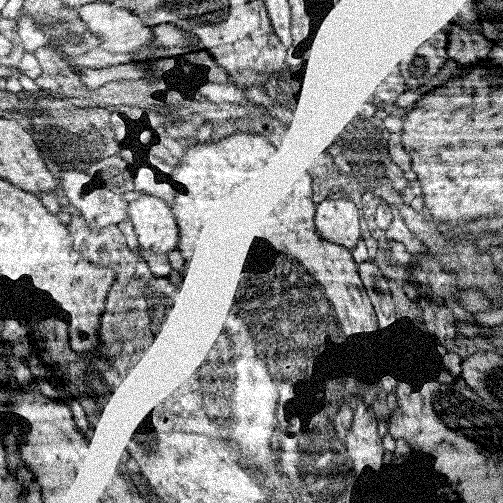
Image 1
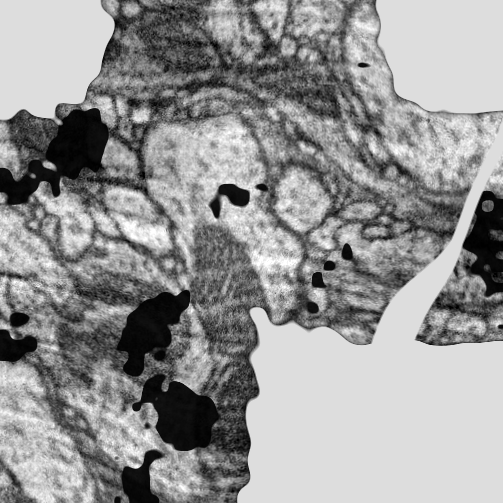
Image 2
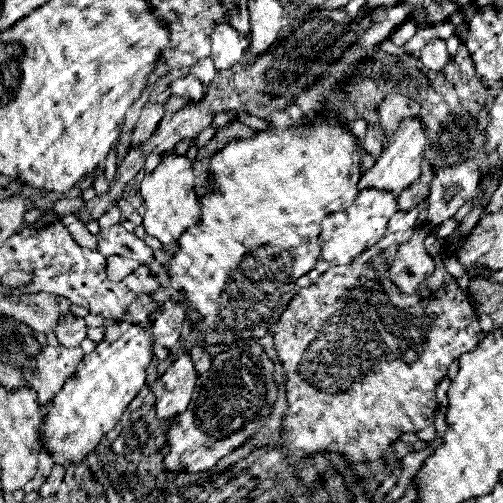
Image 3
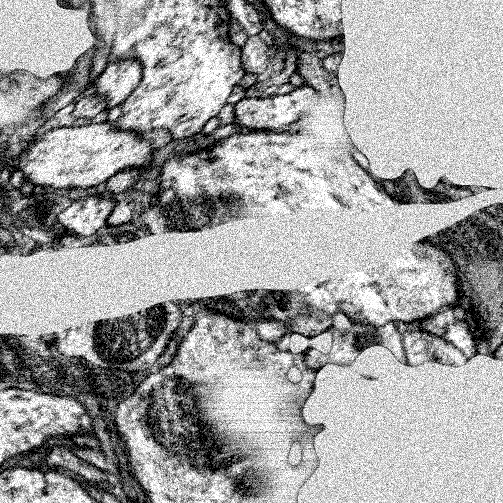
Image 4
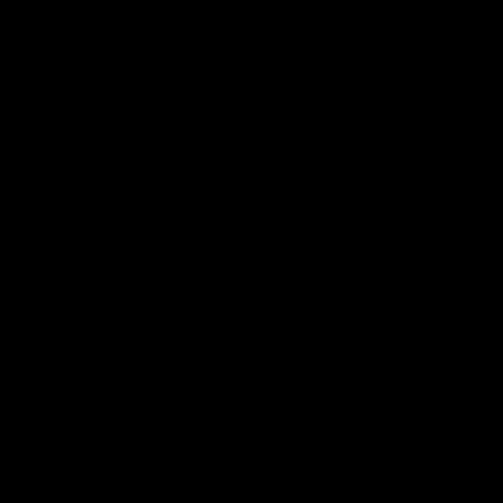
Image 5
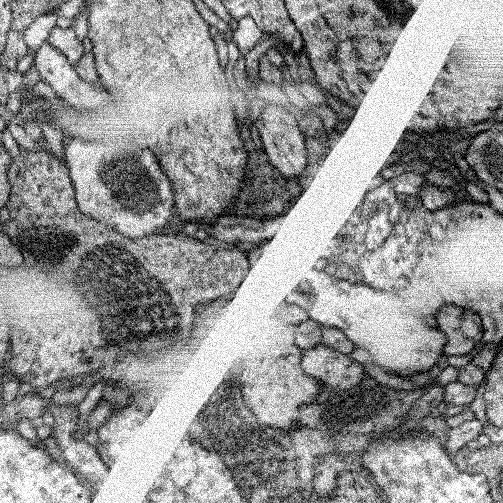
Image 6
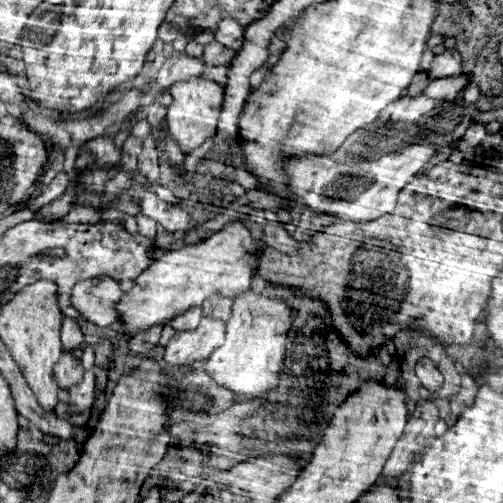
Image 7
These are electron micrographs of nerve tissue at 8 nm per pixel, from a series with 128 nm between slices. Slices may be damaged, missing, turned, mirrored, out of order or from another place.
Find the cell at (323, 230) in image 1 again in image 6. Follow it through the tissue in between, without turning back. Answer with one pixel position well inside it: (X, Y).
(279, 132)

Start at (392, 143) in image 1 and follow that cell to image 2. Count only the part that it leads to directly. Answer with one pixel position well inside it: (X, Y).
(380, 156)

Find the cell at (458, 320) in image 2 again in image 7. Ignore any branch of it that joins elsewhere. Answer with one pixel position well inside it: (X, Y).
(69, 371)

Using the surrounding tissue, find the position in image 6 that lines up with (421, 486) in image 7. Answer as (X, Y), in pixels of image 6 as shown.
(63, 492)

